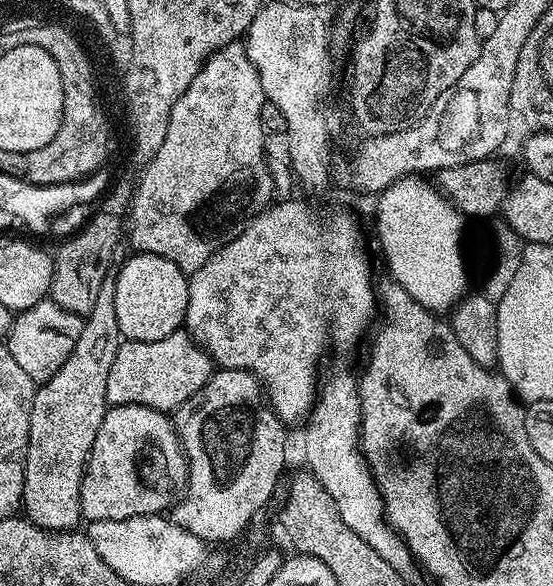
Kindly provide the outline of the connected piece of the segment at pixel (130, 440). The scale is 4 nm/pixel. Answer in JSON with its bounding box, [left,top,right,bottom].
[81,405,187,522]

